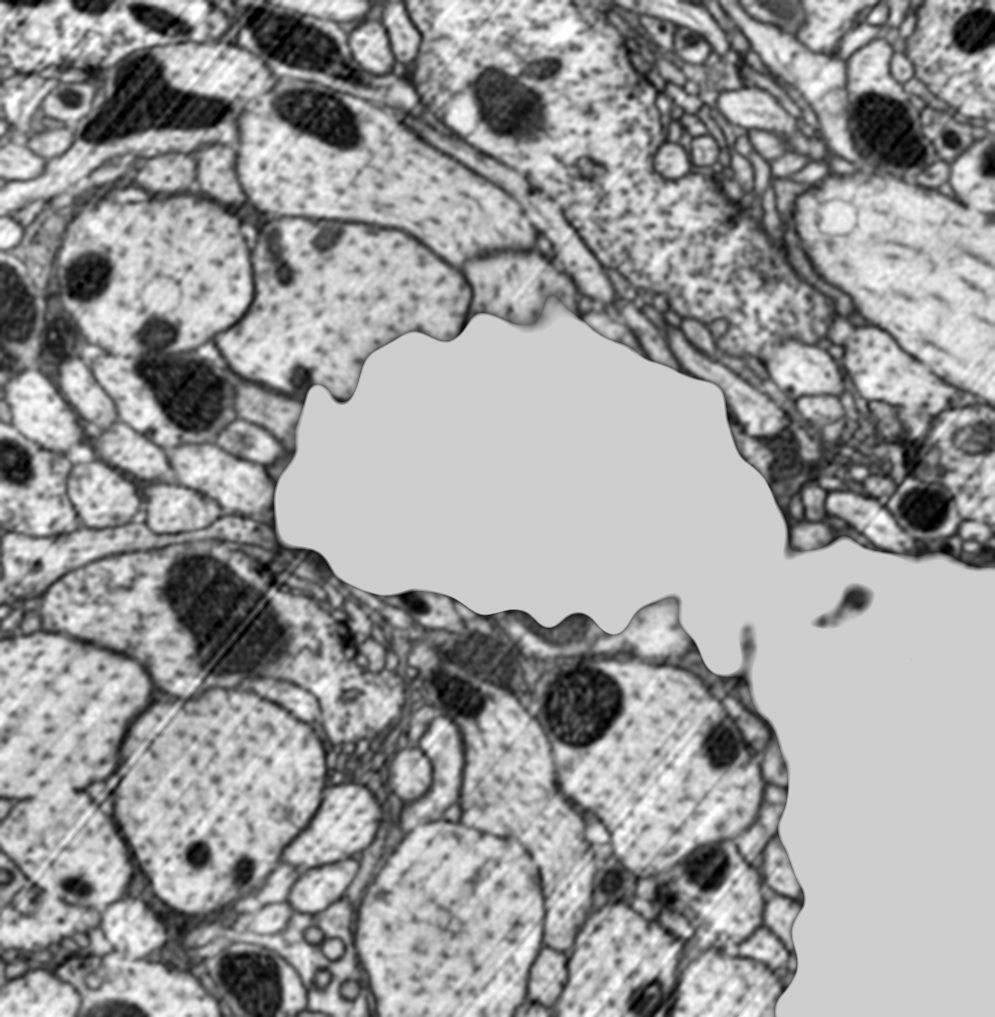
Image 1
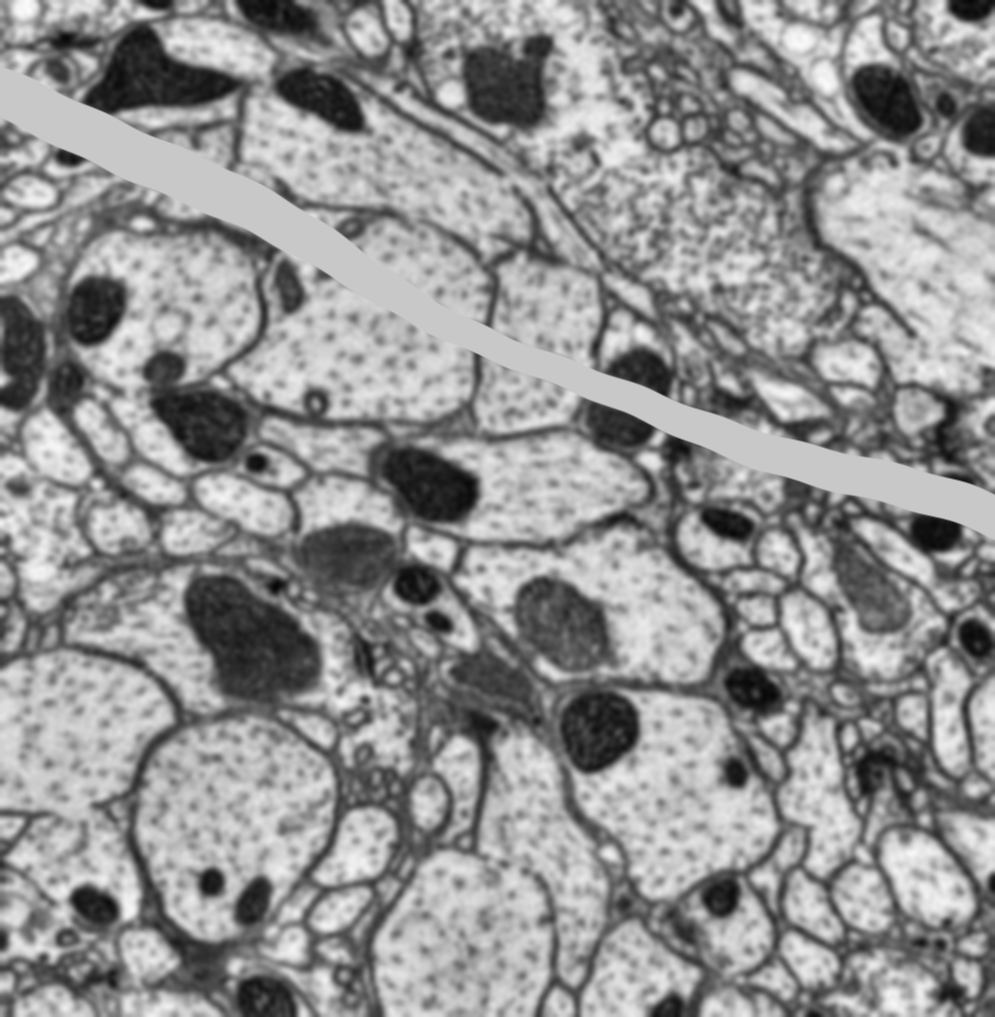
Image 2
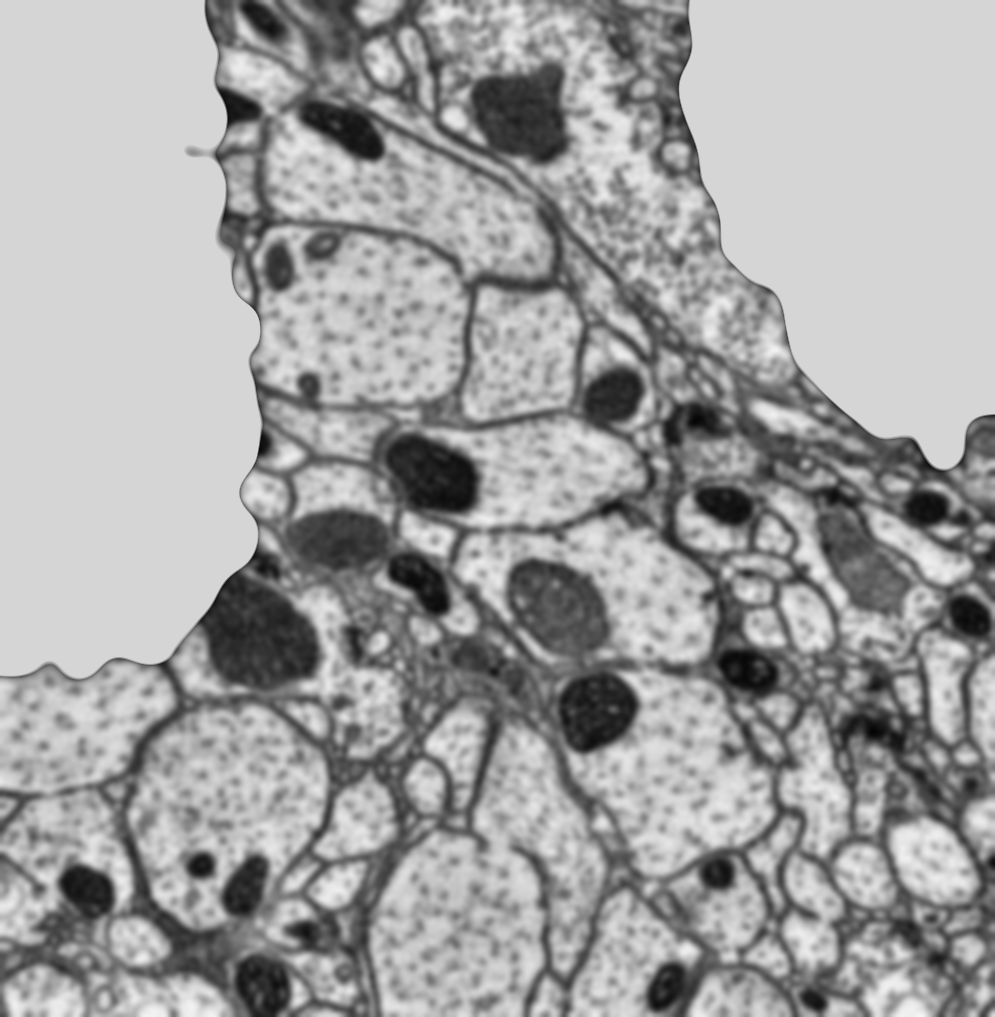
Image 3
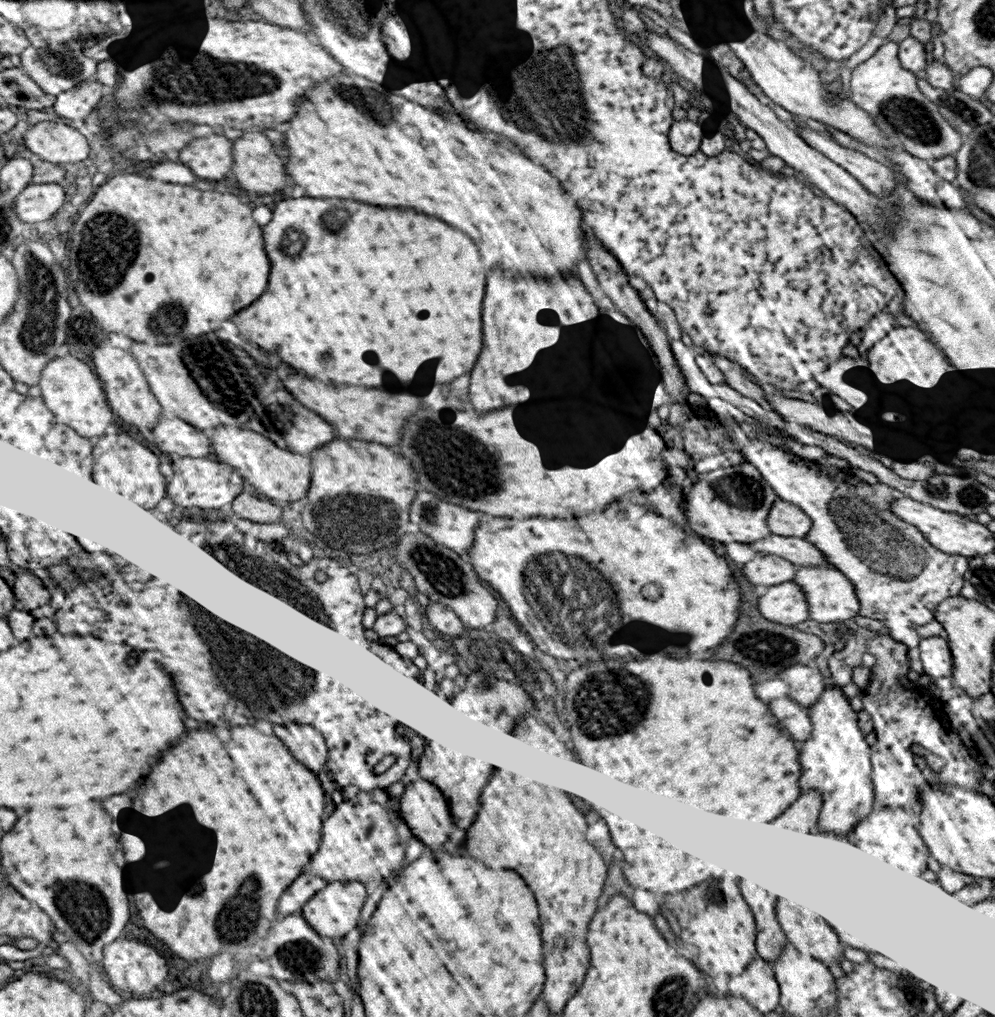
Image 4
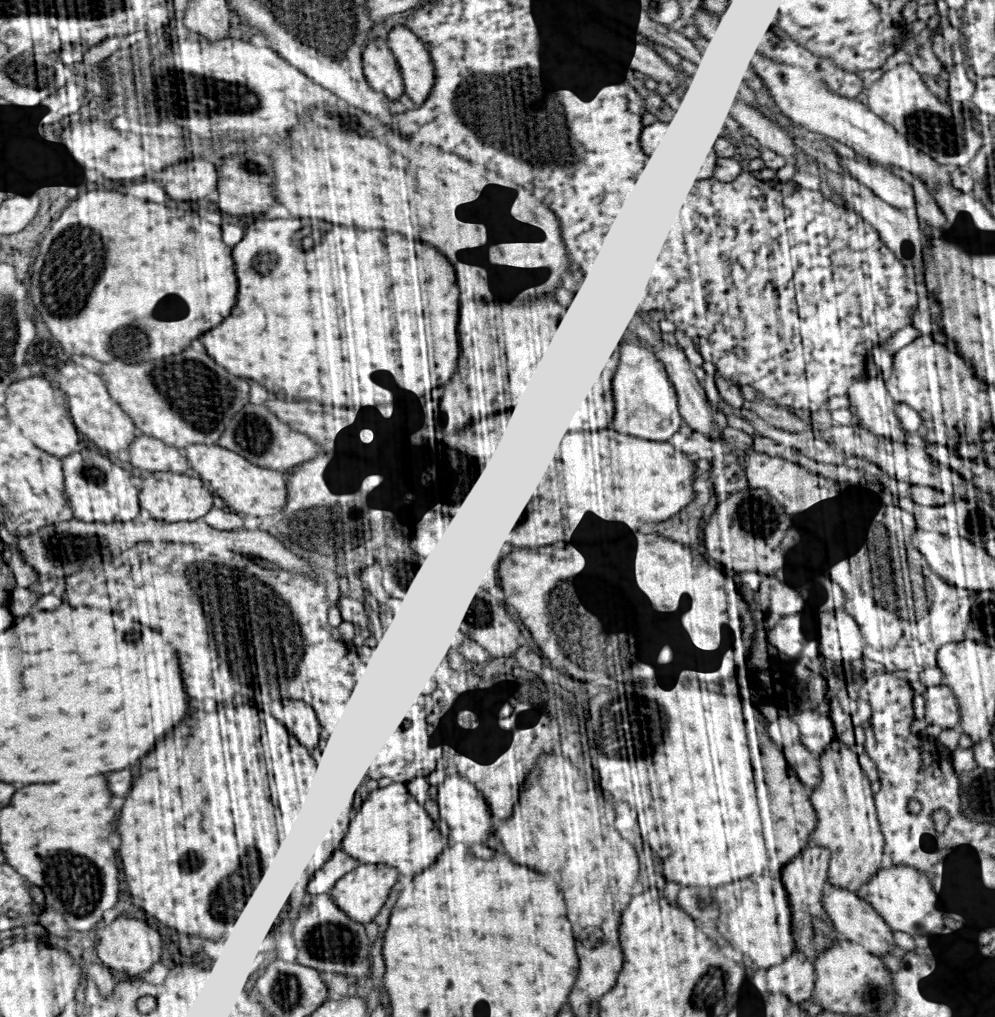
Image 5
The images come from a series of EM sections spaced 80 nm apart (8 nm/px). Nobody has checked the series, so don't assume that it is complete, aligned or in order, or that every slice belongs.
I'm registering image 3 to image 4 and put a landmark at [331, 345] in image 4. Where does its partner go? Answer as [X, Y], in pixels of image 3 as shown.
[318, 371]

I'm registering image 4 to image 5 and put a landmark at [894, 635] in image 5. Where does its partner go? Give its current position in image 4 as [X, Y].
[894, 595]

